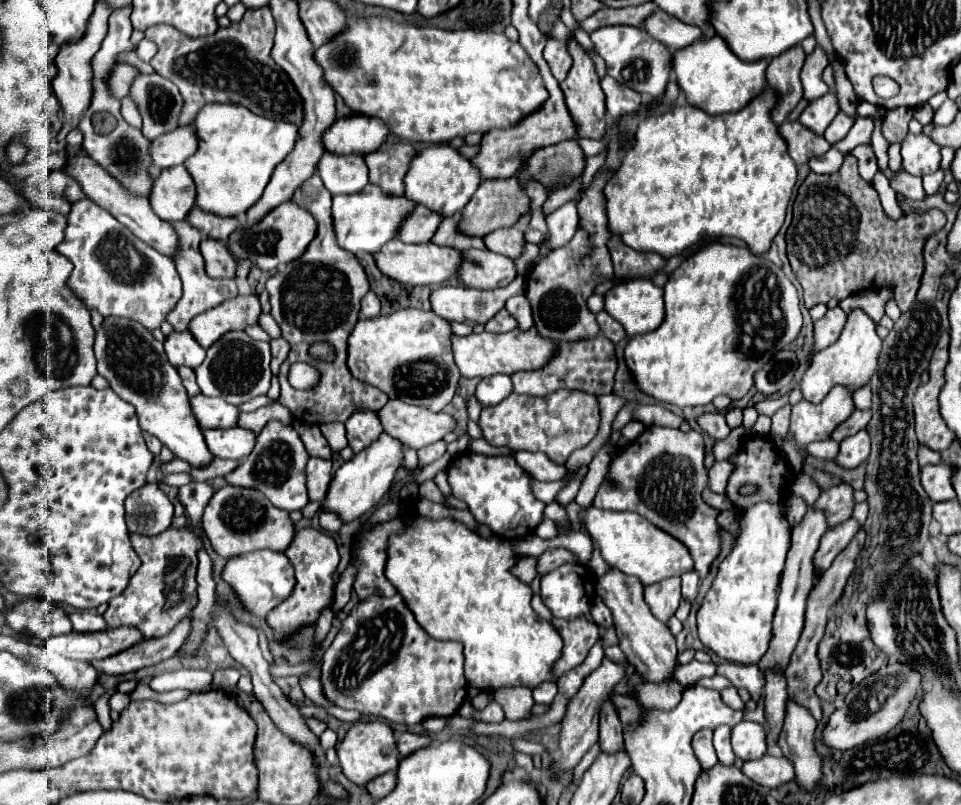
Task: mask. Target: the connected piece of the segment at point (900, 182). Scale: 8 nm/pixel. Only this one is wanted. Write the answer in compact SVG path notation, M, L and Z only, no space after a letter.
M901 172L897 174L893 180L891 180L891 188L897 192L897 194L903 194L911 200L923 200L927 194L921 186L921 178L915 178L915 176L909 176L907 172Z

